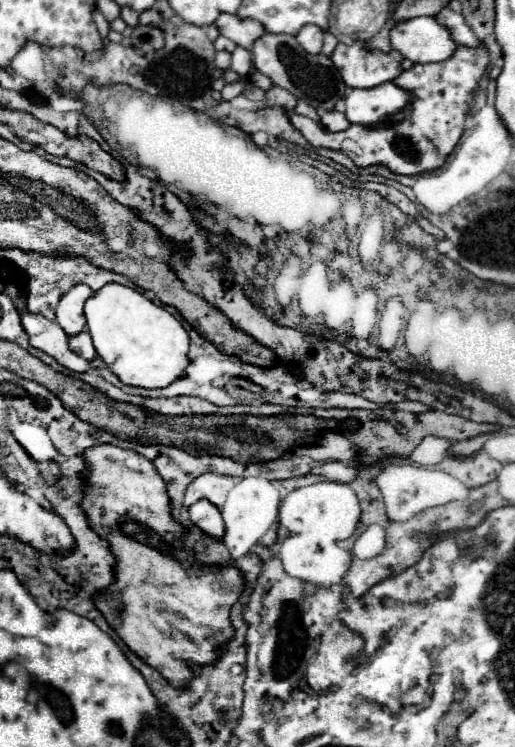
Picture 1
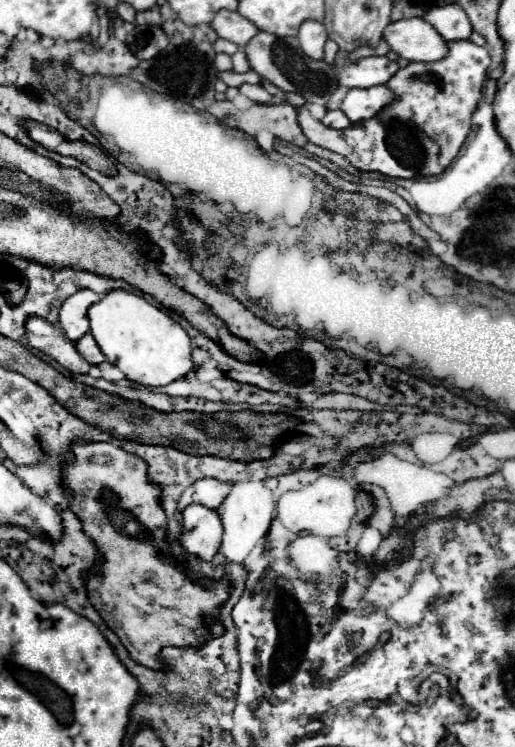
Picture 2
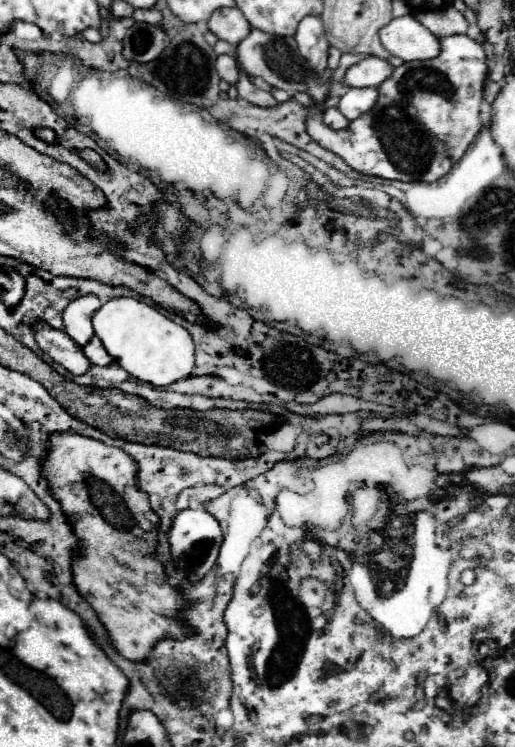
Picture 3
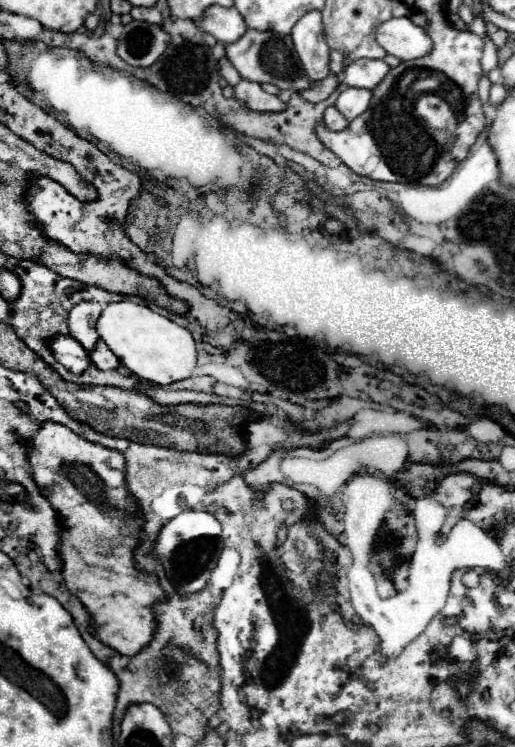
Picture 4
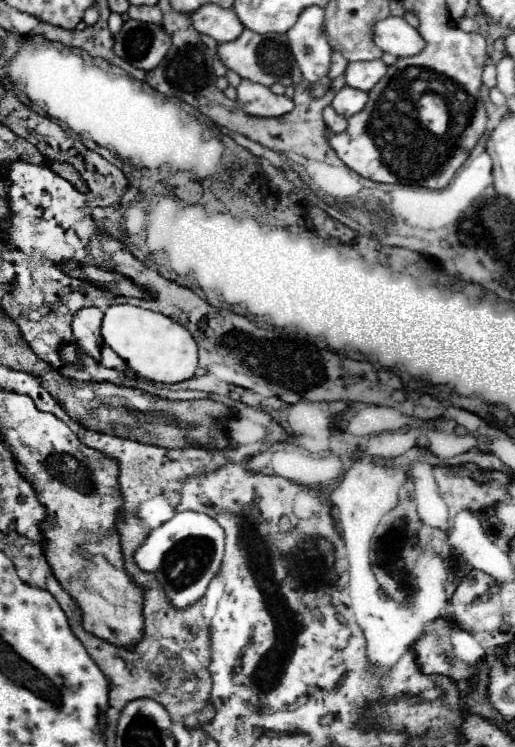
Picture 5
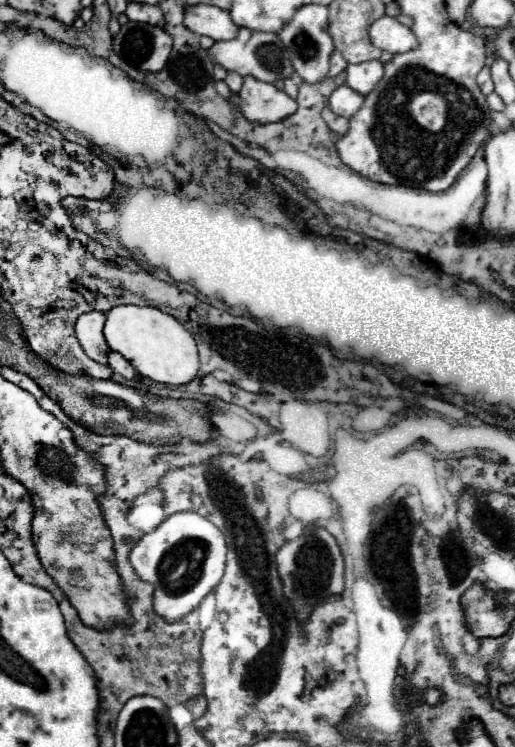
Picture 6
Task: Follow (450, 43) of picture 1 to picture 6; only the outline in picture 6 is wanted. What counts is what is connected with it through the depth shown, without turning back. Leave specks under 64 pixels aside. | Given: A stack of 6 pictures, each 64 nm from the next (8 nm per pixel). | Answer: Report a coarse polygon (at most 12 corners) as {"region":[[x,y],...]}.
{"region":[[390,16],[374,20],[370,42],[390,54],[418,44],[412,30]]}

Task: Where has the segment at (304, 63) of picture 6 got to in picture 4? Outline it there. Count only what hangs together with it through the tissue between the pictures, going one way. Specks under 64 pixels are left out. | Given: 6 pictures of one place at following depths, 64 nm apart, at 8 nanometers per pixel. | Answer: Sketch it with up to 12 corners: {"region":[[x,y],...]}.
{"region":[[318,10],[290,36],[310,82],[330,74],[330,48]]}

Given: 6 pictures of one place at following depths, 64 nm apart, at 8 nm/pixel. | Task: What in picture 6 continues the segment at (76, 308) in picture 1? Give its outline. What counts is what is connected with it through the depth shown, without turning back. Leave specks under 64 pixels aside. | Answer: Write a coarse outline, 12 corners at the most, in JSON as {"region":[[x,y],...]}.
{"region":[[82,314],[76,336],[84,352],[108,366],[104,314]]}

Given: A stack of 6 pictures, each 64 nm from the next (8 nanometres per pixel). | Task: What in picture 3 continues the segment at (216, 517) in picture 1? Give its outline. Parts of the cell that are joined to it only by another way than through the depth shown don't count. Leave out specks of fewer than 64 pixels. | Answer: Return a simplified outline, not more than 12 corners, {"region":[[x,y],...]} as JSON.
{"region":[[180,510],[168,530],[170,556],[190,584],[216,564],[218,520]]}

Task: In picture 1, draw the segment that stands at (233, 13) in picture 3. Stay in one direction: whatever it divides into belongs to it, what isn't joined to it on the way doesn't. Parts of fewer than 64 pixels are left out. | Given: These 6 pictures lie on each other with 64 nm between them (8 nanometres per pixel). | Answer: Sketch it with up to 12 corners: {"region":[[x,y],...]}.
{"region":[[220,14],[222,36],[246,50],[266,34],[262,24],[236,14]]}

